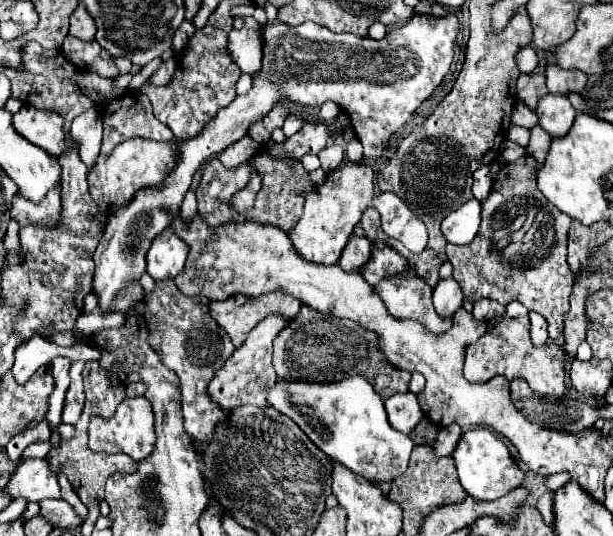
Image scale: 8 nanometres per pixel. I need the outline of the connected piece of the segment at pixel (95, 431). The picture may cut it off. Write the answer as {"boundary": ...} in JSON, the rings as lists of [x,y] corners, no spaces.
{"boundary":[[[136,397],[136,399],[124,399],[120,407],[116,409],[116,415],[110,417],[108,421],[104,419],[90,419],[88,425],[88,447],[92,451],[102,451],[102,453],[126,453],[134,461],[146,459],[156,445],[156,433],[154,433],[154,419],[152,419],[152,407],[148,399]]]}

